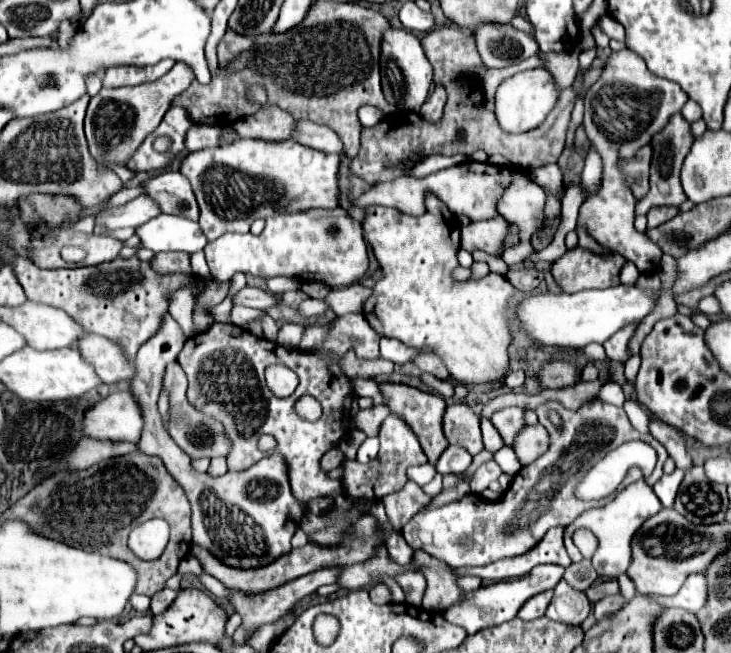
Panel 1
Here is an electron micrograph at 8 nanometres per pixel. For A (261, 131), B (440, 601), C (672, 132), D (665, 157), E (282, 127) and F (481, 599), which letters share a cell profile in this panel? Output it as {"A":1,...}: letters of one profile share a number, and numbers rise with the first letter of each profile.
{"A":1,"B":2,"C":3,"D":3,"E":1,"F":4}

